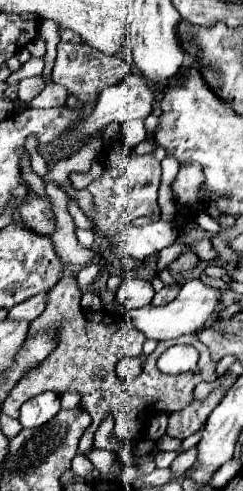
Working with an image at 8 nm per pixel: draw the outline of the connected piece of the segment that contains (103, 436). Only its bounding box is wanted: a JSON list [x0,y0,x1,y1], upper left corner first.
[93,414,129,452]

